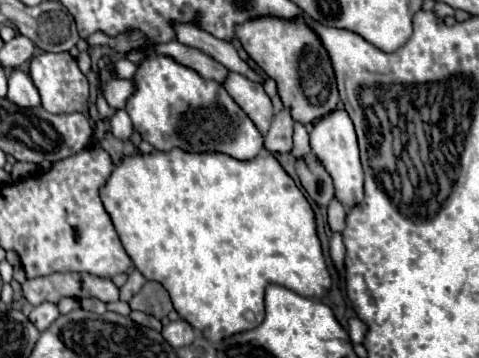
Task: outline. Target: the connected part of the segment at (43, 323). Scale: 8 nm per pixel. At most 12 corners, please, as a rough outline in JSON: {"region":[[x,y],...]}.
{"region":[[38,304],[30,312],[32,322],[44,332],[58,316],[58,306]]}

